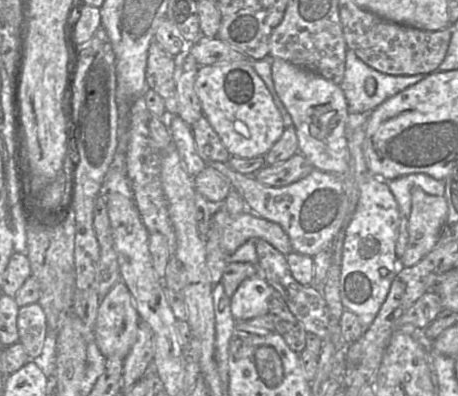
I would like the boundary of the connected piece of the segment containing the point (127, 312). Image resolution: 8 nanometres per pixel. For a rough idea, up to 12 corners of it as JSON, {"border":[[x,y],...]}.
{"border":[[120,279],[101,299],[94,340],[125,359],[141,320]]}

